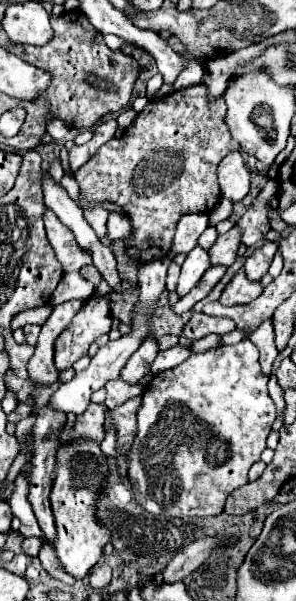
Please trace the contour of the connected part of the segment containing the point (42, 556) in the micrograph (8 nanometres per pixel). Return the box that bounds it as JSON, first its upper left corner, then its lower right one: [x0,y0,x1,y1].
[38,541,76,585]

